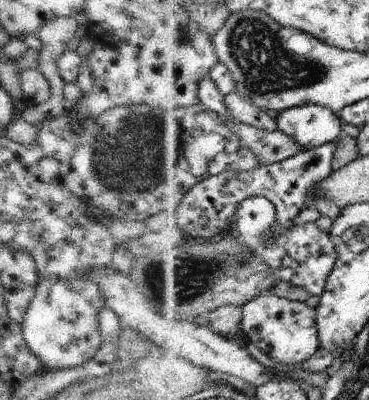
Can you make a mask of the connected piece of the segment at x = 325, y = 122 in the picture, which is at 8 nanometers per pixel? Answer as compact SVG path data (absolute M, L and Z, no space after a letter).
M309 104L288 109L275 116L279 129L294 137L303 150L335 142L344 134L344 121L331 108Z

